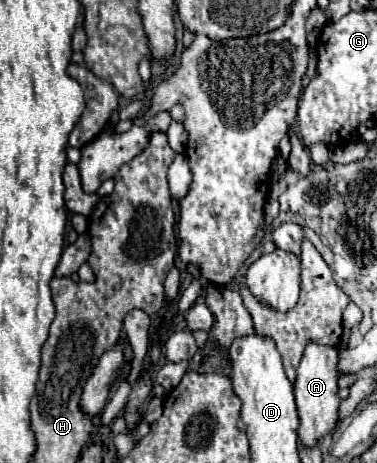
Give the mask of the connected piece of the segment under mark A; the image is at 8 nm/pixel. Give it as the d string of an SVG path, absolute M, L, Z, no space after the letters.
M311 341L307 343L303 359L297 367L295 403L299 411L299 441L307 447L315 445L327 433L333 433L333 427L337 425L337 409L341 401L337 395L337 379L339 379L337 359L339 359L337 347L325 347Z

